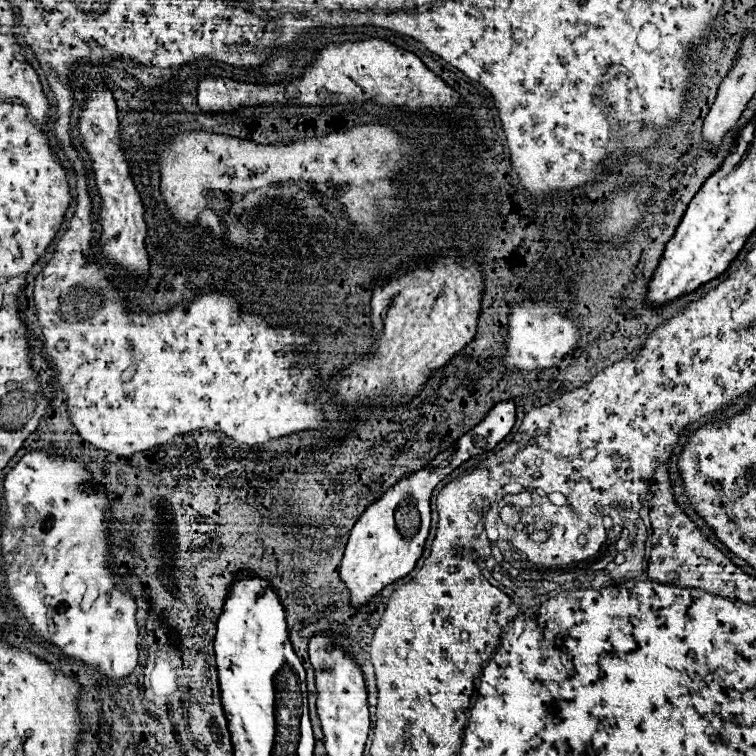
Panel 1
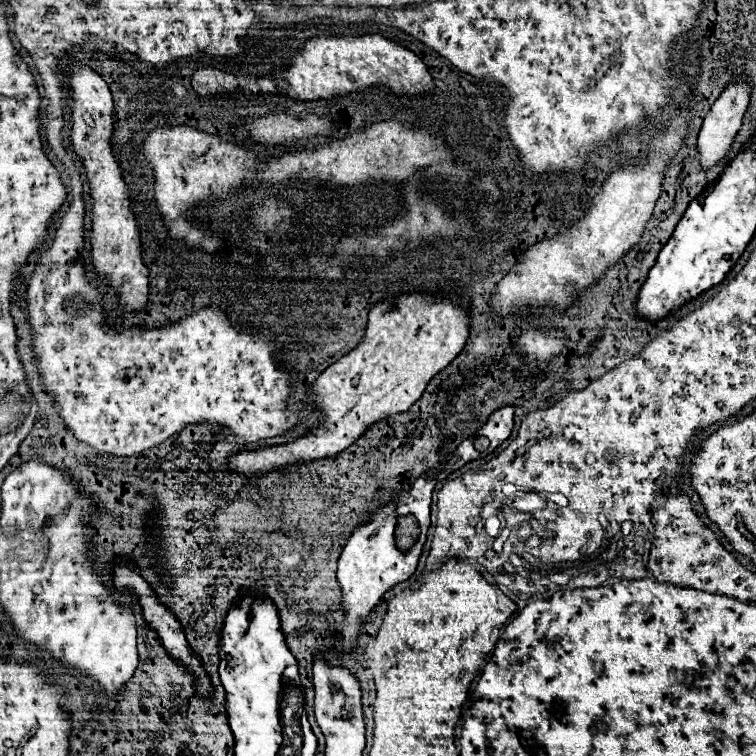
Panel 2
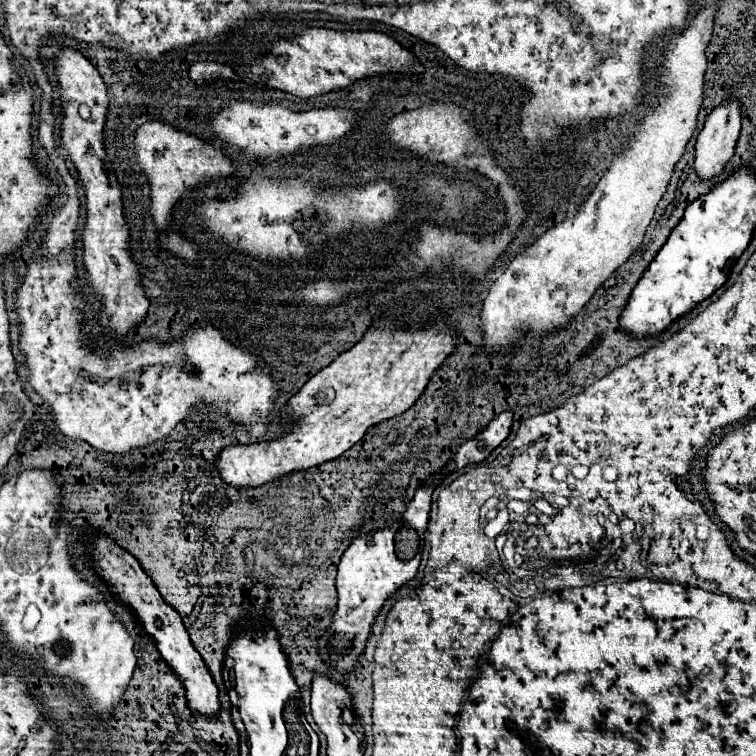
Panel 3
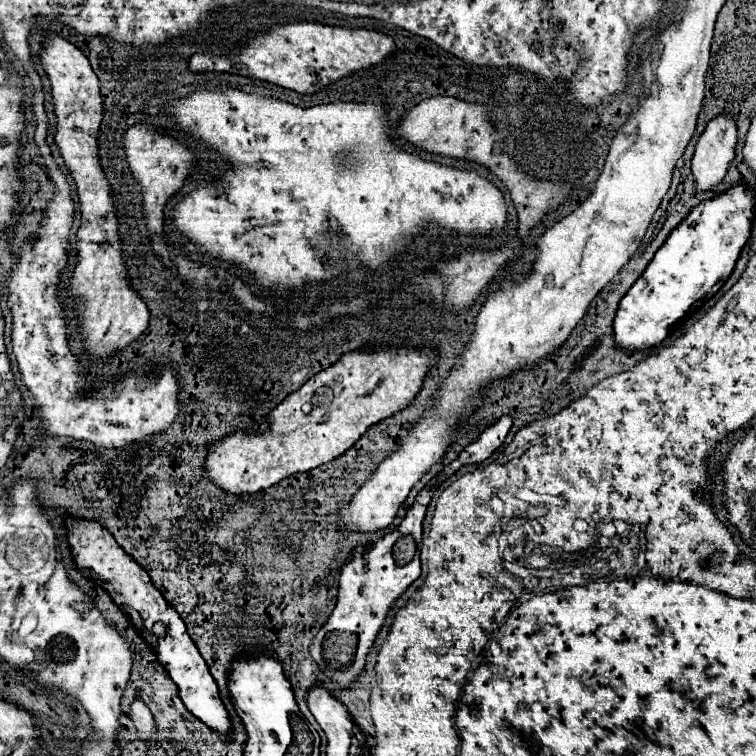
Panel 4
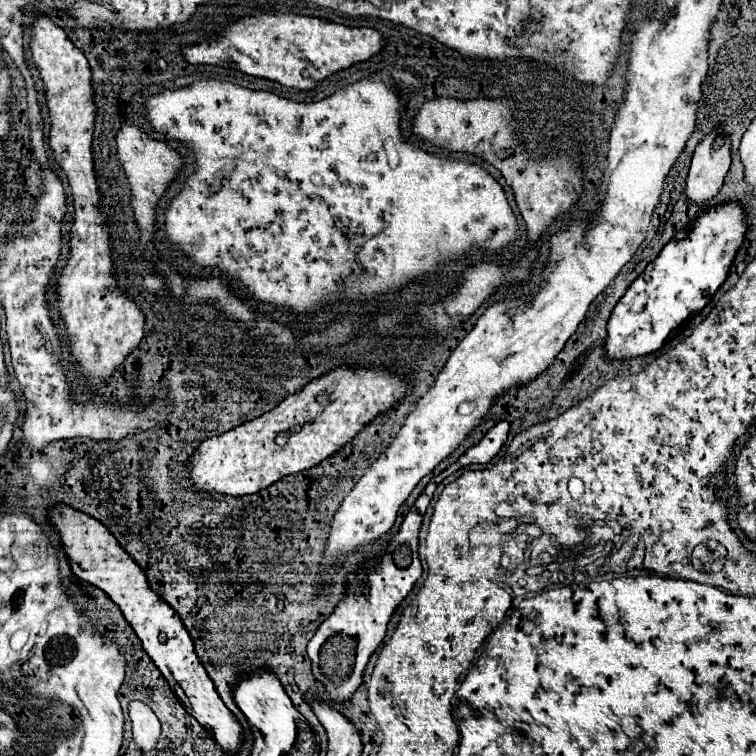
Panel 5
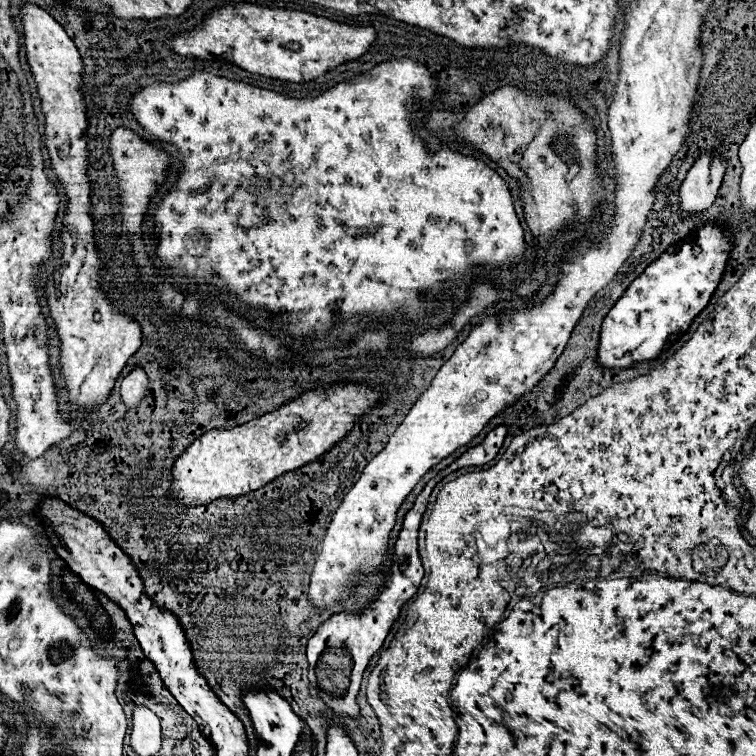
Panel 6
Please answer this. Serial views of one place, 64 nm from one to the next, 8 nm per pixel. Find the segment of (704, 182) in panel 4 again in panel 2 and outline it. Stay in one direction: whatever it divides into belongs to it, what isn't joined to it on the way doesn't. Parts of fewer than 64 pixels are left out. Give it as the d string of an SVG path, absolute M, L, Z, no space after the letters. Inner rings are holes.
M732 82L724 88L724 92L718 96L718 100L714 102L714 106L710 108L708 116L704 118L704 124L700 128L700 134L698 134L698 150L700 150L700 162L704 168L712 168L716 166L730 150L730 144L736 136L736 132L740 130L742 126L742 118L744 118L744 112L746 112L746 106L750 102L750 84L748 82Z

